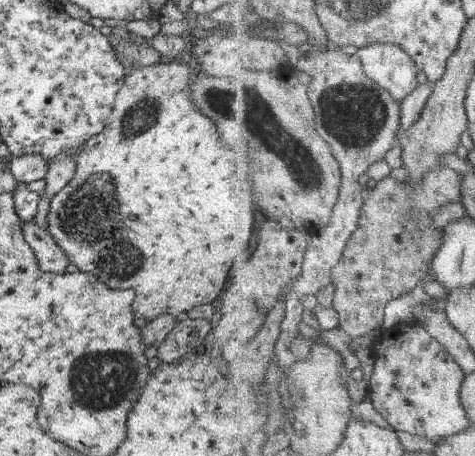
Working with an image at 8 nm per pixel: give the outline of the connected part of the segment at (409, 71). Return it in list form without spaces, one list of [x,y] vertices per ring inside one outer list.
[[[372,42],[356,54],[361,58],[366,74],[389,90],[398,101],[419,85],[416,76],[420,68],[400,45]]]

